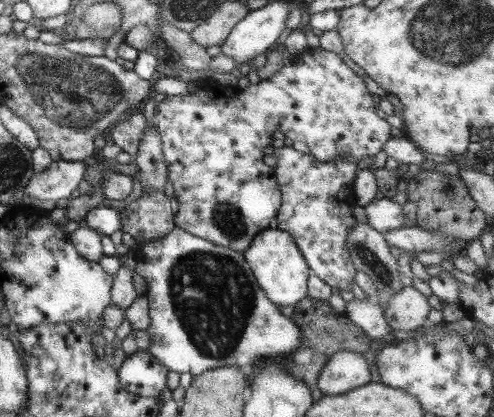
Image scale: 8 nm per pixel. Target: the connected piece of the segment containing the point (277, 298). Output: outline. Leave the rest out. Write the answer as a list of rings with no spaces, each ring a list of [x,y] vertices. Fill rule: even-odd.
[[[269,226],[252,238],[251,244],[242,255],[251,268],[261,290],[278,308],[293,306],[307,296],[308,274],[311,272],[304,256],[300,254],[295,239],[288,231]]]

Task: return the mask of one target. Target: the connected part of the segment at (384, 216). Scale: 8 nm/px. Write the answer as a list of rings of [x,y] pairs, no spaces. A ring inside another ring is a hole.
[[[383,197],[367,203],[364,208],[366,223],[377,232],[384,233],[404,226],[404,212],[391,199]]]

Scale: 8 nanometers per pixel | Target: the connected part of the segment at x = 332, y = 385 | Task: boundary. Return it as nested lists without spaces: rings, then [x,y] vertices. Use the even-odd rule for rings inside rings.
[[[334,352],[321,367],[317,388],[323,394],[341,394],[351,388],[367,385],[371,380],[369,366],[361,353]]]

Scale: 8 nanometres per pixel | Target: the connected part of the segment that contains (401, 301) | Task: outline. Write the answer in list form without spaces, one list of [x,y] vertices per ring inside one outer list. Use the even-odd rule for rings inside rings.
[[[401,287],[396,295],[391,296],[382,310],[387,326],[392,330],[415,330],[422,326],[430,307],[427,306],[427,297],[419,294],[415,288]]]

